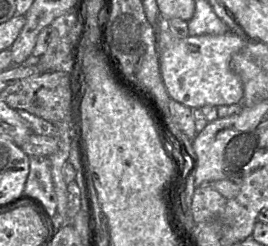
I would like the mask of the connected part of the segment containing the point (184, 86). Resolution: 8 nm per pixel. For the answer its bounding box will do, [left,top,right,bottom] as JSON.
[158,16,245,109]

